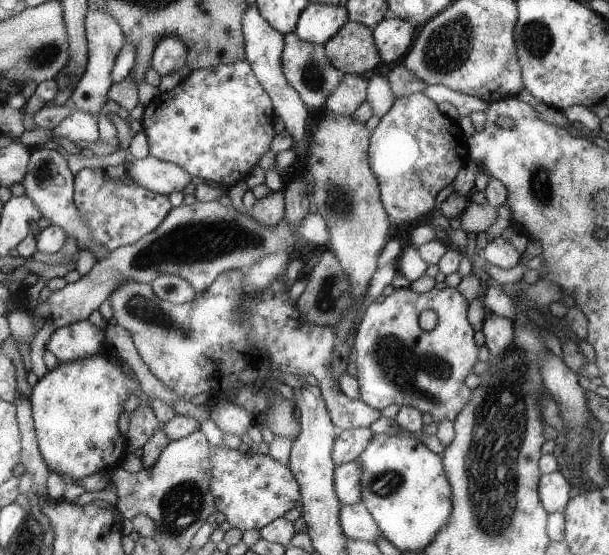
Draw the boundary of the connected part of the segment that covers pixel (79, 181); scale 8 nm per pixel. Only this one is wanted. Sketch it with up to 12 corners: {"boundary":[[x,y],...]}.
{"boundary":[[125,164],[77,172],[74,205],[109,251],[171,214]]}

